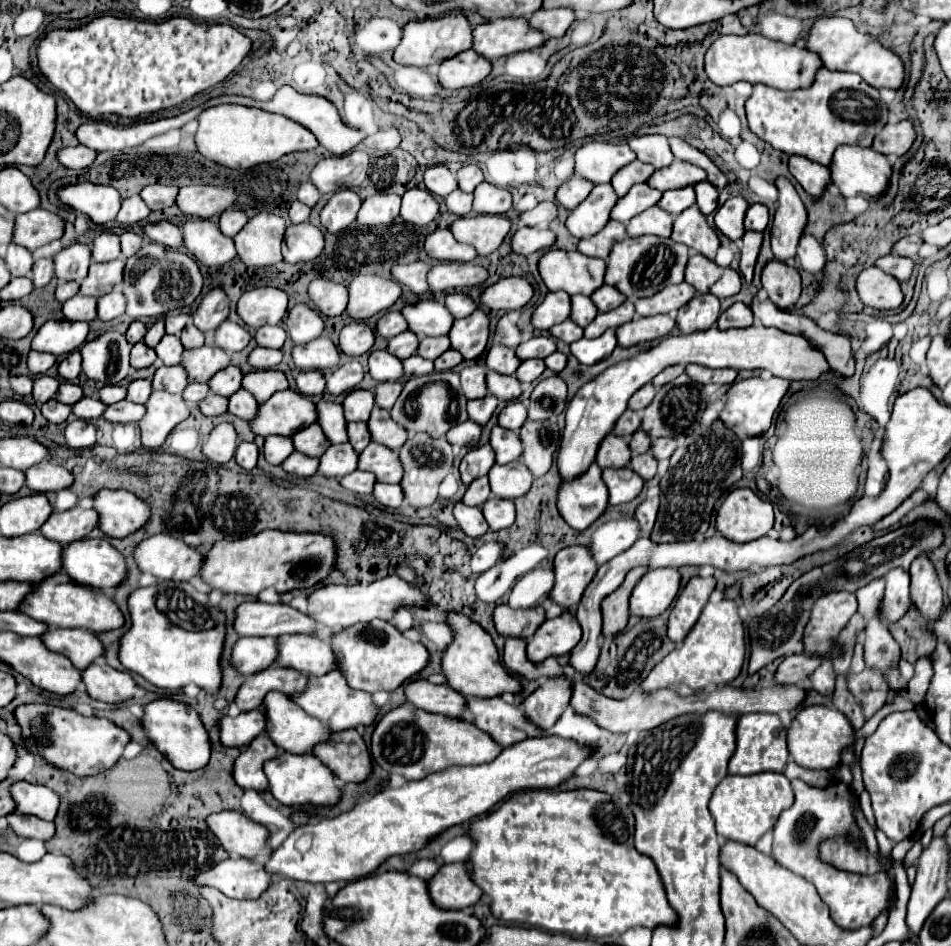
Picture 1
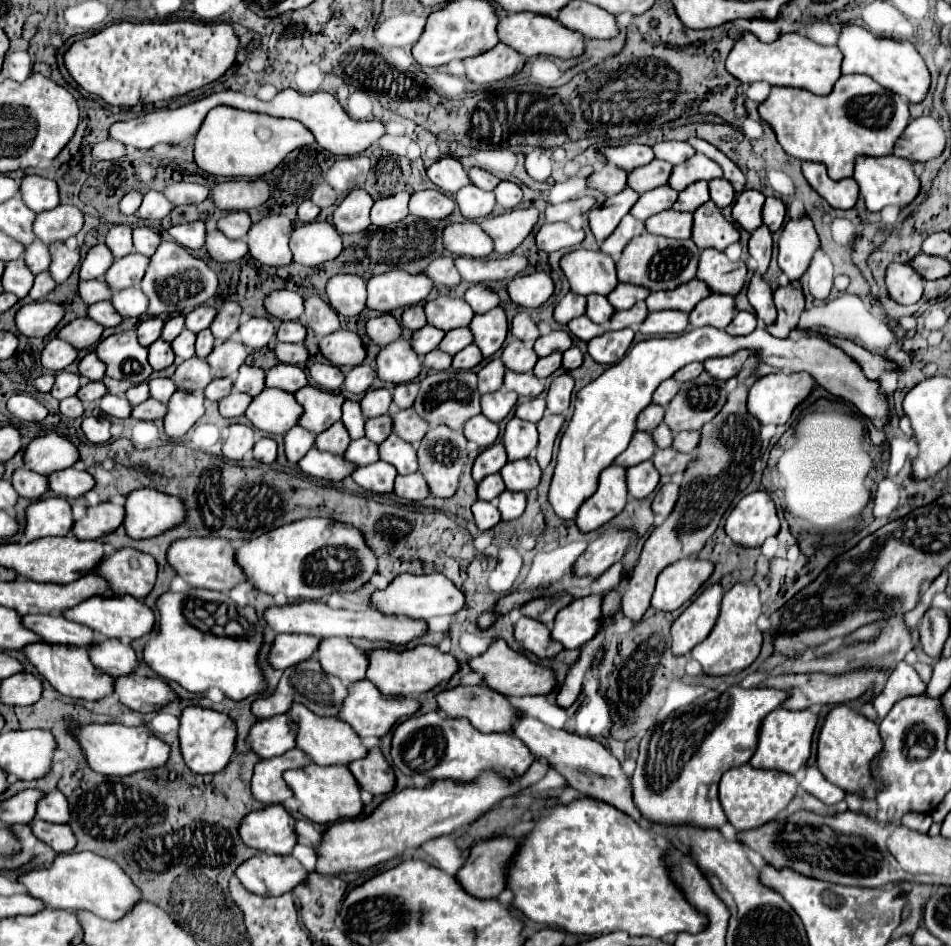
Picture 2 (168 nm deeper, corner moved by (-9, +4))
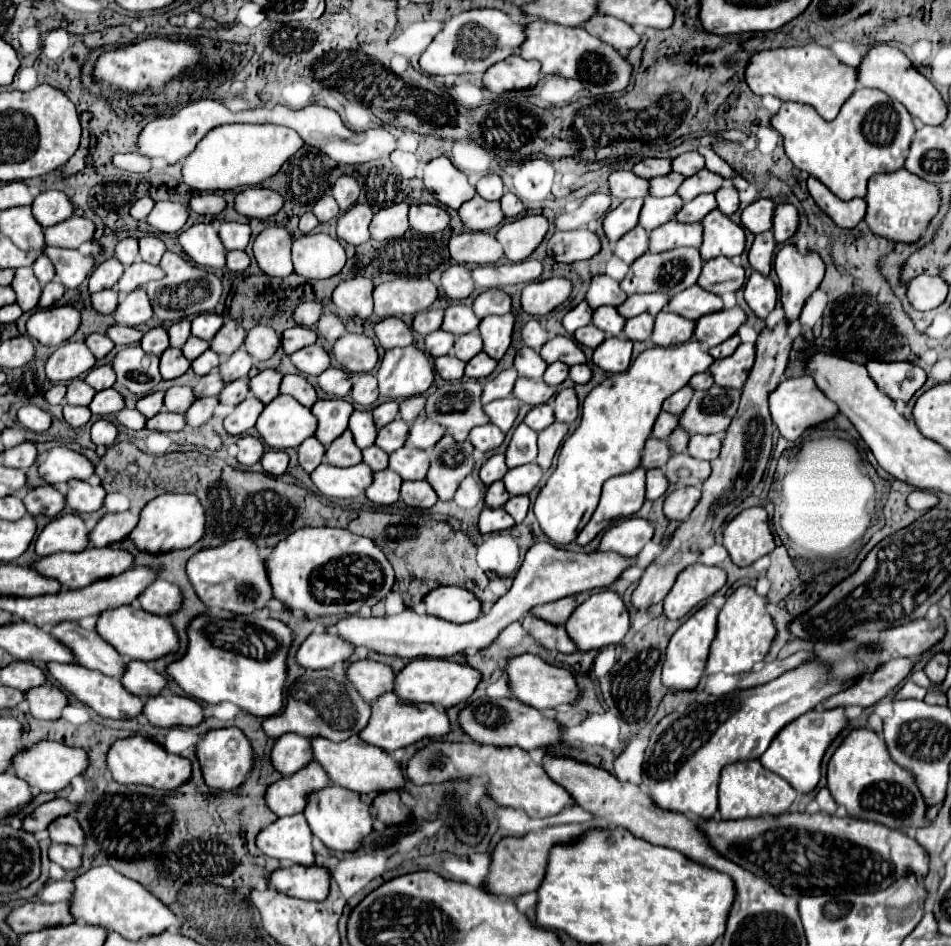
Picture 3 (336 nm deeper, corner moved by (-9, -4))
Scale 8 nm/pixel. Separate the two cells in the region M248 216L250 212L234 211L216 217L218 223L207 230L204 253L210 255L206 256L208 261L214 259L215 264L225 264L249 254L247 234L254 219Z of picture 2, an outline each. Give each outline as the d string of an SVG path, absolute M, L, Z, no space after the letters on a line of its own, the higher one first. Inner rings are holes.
M227 212L216 217L215 220L218 220L218 223L213 223L213 226L224 233L228 239L247 240L248 230L254 222L254 219L248 216L251 216L250 212Z
M212 226L207 230L204 253L210 255L206 256L208 261L214 259L215 264L225 264L245 257L249 254L249 247L247 240L228 239L218 228Z

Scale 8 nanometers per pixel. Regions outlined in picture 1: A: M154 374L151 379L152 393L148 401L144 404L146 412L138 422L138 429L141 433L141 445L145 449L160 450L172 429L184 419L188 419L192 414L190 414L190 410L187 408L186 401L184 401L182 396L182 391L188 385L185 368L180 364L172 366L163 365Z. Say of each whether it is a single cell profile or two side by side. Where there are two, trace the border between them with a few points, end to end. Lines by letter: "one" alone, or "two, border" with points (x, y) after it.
A: two, border (152, 390), (162, 389), (167, 392), (181, 394)

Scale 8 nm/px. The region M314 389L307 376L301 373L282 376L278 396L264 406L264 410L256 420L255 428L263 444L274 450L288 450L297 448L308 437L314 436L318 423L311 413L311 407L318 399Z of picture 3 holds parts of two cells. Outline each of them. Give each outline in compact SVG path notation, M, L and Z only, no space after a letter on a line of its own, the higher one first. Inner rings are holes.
M287 374L282 376L279 385L279 394L294 397L304 407L311 408L315 405L318 396L314 386L307 380L307 376L299 374Z
M278 394L264 406L255 428L263 444L274 450L288 450L314 436L317 423L311 408L304 407L294 397Z

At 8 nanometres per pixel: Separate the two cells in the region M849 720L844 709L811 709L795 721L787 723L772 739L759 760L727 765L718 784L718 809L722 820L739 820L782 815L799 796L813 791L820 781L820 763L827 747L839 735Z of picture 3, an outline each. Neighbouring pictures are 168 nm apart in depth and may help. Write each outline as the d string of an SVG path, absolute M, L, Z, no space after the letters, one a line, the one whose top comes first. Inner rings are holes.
M841 707L828 710L811 709L778 731L766 752L760 756L760 763L764 769L788 781L798 796L808 794L820 781L822 756L836 736L847 727L848 721Z
M751 760L727 765L718 782L718 809L722 820L739 820L782 815L789 812L790 805L798 801L797 791L788 781L764 769L760 760Z

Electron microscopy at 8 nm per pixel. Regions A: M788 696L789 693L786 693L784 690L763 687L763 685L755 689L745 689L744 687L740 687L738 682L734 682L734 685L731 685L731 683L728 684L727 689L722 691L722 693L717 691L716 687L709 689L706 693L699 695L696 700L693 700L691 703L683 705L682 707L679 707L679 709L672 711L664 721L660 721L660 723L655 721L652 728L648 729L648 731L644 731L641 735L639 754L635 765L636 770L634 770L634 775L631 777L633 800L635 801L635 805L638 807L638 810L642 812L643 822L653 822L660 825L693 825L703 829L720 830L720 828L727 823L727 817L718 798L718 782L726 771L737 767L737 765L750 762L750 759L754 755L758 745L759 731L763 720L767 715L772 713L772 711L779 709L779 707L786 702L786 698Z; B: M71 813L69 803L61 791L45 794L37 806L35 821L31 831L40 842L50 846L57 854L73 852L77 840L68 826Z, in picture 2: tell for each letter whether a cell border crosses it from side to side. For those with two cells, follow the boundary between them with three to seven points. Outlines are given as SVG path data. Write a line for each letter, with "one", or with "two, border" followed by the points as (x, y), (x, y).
A: one
B: two, border (36, 818), (45, 820), (48, 823), (67, 824)

